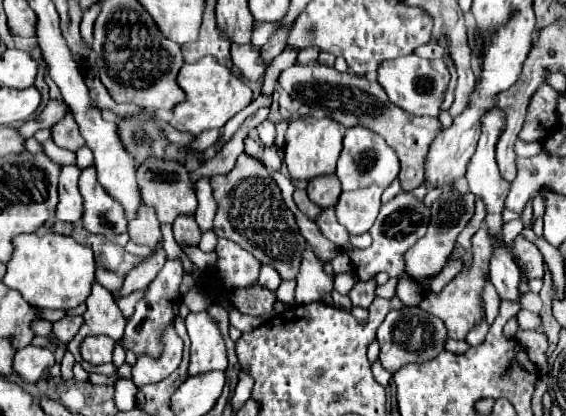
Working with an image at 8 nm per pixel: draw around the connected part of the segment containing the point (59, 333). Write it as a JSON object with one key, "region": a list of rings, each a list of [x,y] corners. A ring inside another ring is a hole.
{"region":[[[79,315],[77,317],[63,317],[63,319],[59,319],[59,321],[53,323],[53,335],[59,341],[69,343],[77,335],[77,331],[79,331],[81,325],[83,325],[83,317],[79,317]]]}

